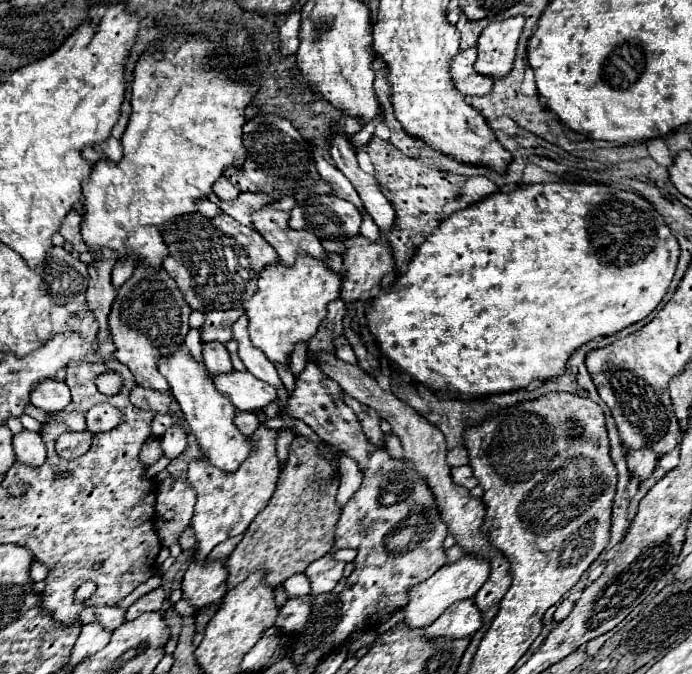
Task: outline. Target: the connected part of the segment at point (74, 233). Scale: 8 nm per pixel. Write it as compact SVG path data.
M72 210L72 212L64 218L64 222L62 222L62 226L60 226L60 234L64 236L66 242L72 244L72 248L74 248L76 252L84 254L84 252L88 252L88 248L86 248L86 244L84 244L82 238L80 238L80 222L82 222L80 212Z

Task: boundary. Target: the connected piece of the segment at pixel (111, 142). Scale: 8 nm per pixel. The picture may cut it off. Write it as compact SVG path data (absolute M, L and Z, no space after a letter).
M110 136L108 140L106 140L106 144L104 144L104 148L102 148L102 152L100 152L100 158L108 158L108 160L120 160L122 158L122 144L120 144L120 140L116 140L114 136Z

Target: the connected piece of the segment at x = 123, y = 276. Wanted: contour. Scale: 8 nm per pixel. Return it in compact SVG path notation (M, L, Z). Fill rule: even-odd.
M128 258L126 262L116 264L114 270L112 270L112 284L114 284L114 288L118 290L118 288L122 286L122 282L132 276L132 272L134 272L134 262L132 262L132 258Z

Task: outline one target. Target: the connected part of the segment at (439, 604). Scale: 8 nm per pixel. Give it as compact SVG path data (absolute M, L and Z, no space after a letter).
M464 556L458 562L454 562L454 564L442 566L436 574L432 574L428 580L416 584L410 590L410 594L408 594L410 600L402 608L404 622L412 630L416 630L416 628L428 628L450 604L454 604L458 600L464 600L464 598L472 598L480 590L480 586L486 582L488 574L490 574L488 560L480 560L480 558L472 558L472 556Z

